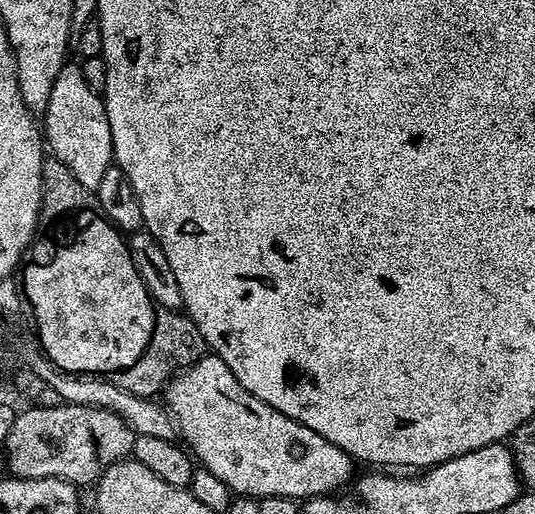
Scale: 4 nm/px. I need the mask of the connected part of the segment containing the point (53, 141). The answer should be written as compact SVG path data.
M67 64L60 68L56 84L52 84L52 96L48 96L44 117L44 142L49 153L60 160L60 164L64 164L64 168L84 184L84 188L97 192L104 172L108 172L114 162L112 128L108 128L103 95L88 88L81 65Z

